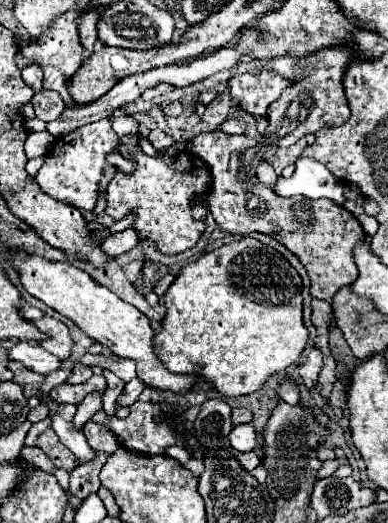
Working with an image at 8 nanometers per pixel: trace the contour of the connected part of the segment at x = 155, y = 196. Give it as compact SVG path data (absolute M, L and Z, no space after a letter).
M140 147L130 149L132 161L136 163L134 173L116 171L114 179L106 189L106 213L120 221L128 213L134 215L134 231L138 233L140 241L154 241L156 249L164 255L176 255L186 249L192 249L206 229L204 219L194 219L190 209L194 201L208 193L212 185L212 173L208 165L194 157L188 151L180 151L176 155L156 153L154 157L146 155Z

